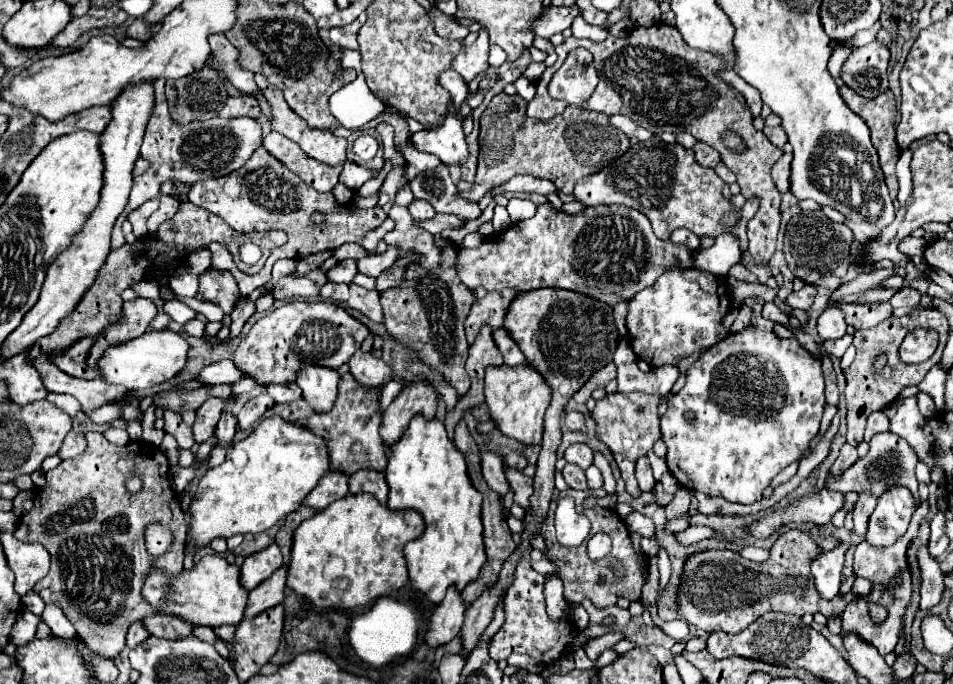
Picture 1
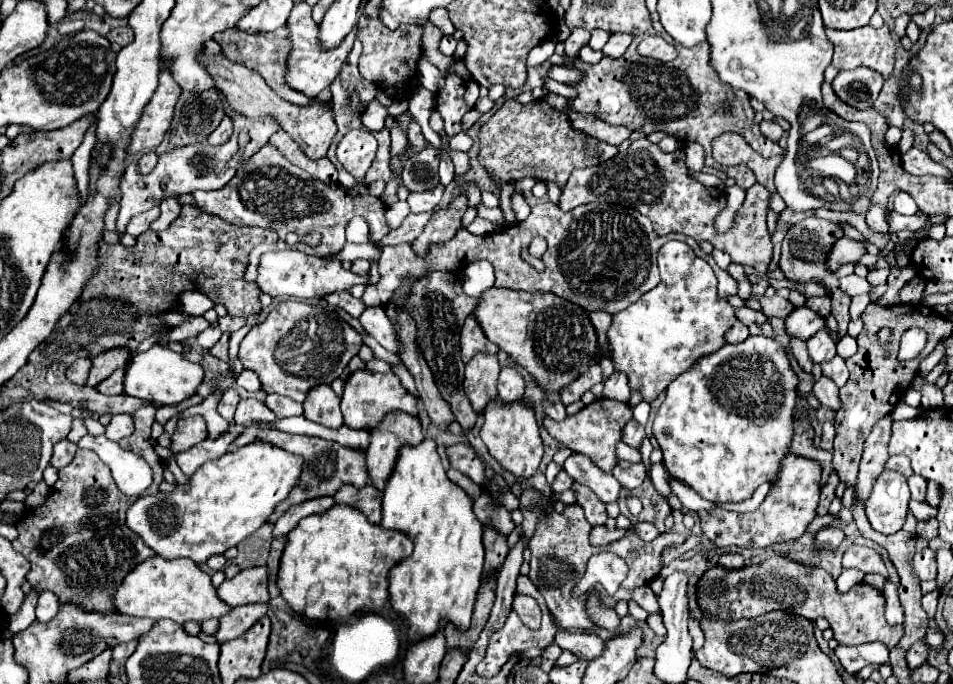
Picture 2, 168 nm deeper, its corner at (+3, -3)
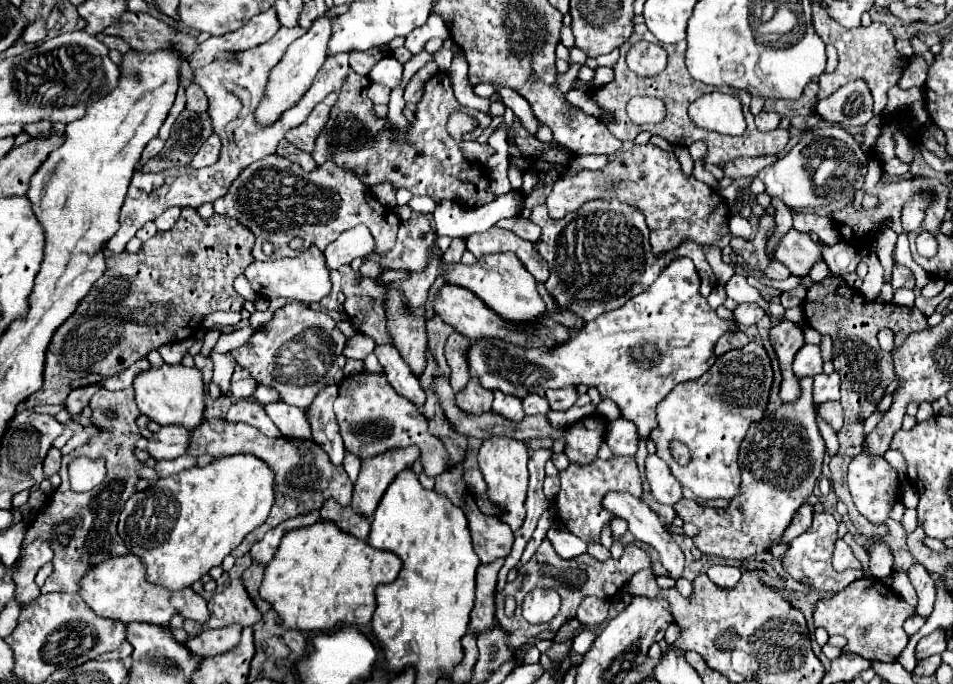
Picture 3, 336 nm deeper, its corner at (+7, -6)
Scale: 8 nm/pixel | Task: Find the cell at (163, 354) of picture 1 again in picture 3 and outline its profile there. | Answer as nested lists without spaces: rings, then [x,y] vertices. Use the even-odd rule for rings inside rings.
[[[168,366],[162,368],[150,368],[148,372],[142,372],[136,382],[136,402],[144,416],[158,422],[160,426],[184,426],[188,430],[200,426],[204,420],[204,384],[202,384],[202,372],[198,368],[186,368],[186,366]]]

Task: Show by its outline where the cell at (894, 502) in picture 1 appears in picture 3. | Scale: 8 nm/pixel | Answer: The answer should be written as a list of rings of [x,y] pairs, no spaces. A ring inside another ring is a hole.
[[[860,452],[848,466],[848,490],[862,516],[874,524],[884,524],[890,508],[898,502],[898,472],[882,458],[870,452]]]

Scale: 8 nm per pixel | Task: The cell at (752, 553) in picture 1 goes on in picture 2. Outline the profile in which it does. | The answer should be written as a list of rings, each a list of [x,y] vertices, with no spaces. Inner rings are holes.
[[[724,553],[724,555],[720,555],[718,563],[728,569],[740,569],[740,567],[744,567],[744,557],[740,553]]]

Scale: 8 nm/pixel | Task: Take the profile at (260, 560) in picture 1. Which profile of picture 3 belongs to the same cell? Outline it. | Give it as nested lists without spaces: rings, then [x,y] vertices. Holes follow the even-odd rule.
[[[232,580],[228,588],[216,592],[208,602],[210,620],[202,624],[202,630],[224,628],[230,624],[240,624],[242,628],[254,626],[262,614],[256,610],[254,602],[244,594],[242,580]]]

